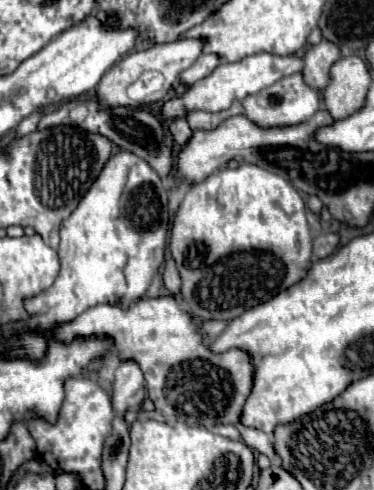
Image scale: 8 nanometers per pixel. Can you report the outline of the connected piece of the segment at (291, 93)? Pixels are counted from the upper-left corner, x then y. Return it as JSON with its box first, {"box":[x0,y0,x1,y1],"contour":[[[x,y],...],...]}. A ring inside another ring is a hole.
{"box":[242,72,320,128],"contour":[[[298,72],[298,74],[292,74],[288,78],[278,80],[276,84],[260,90],[258,94],[244,98],[242,104],[246,108],[246,116],[264,128],[292,126],[292,124],[302,124],[302,122],[310,120],[320,110],[320,90],[308,86],[304,82],[302,72]]]}

